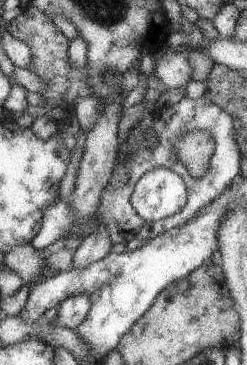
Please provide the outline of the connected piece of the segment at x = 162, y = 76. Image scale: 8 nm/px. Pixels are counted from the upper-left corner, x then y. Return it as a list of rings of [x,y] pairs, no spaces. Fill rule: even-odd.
[[[182,52],[168,53],[156,61],[154,74],[169,88],[184,88],[192,80],[193,68]]]

